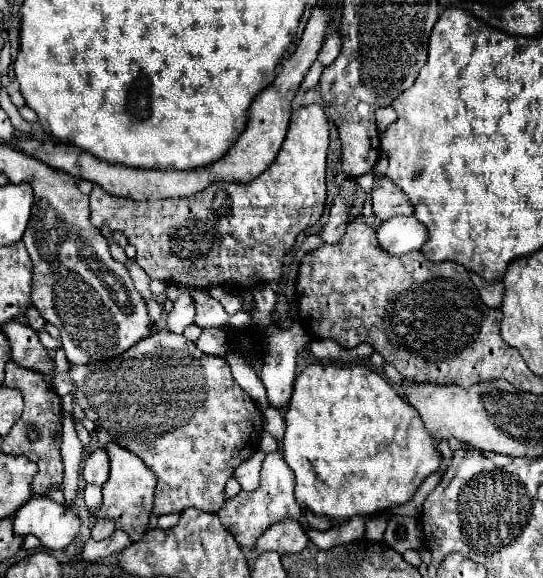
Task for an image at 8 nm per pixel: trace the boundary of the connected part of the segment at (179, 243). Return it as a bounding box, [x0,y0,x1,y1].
[91,104,329,290]

